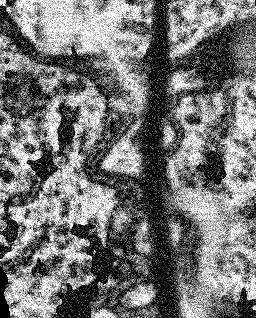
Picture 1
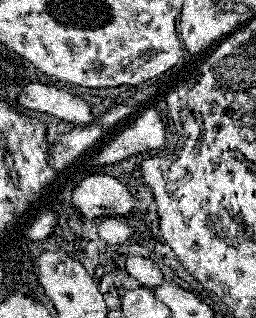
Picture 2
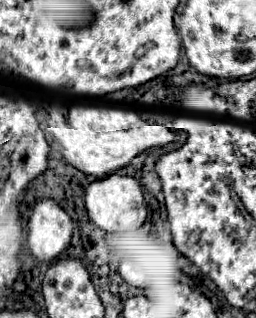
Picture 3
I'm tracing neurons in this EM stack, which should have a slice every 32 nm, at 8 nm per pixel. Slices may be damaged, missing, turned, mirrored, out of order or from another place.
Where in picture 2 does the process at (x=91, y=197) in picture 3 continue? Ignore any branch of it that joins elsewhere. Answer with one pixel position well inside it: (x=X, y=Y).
(x=102, y=195)

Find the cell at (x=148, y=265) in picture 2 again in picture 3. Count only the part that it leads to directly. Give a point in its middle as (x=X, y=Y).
(x=134, y=274)

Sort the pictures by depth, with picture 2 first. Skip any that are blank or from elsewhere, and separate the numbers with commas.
2, 1, 3

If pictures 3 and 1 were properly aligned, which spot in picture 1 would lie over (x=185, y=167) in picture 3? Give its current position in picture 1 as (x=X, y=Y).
(x=84, y=202)

